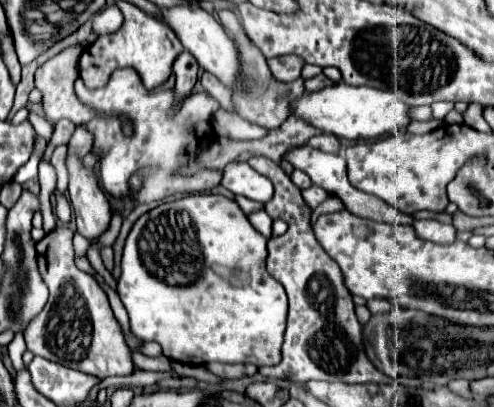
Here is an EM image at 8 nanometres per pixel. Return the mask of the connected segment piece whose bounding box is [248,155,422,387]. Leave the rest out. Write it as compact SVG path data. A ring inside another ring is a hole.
M254 155L248 165L268 177L274 183L274 197L264 205L272 219L284 219L288 231L280 237L268 239L268 273L278 279L288 295L288 323L282 343L282 361L272 367L260 367L258 373L268 379L290 379L298 383L308 383L312 379L328 383L398 383L406 387L422 387L418 377L388 377L378 371L368 359L362 343L362 325L356 319L352 295L344 289L342 273L336 261L320 249L310 227L312 209L304 203L302 191L292 183L290 175L282 171L278 163L264 155Z

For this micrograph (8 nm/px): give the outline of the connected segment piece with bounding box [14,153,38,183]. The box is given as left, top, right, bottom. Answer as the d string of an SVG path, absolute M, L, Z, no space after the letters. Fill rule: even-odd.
M34 153L34 155L31 155L30 157L30 161L18 169L18 173L16 173L14 181L16 181L16 183L26 183L28 179L36 179L37 176L37 155Z

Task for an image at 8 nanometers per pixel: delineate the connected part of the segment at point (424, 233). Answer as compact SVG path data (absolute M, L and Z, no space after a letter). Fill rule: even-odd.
M418 219L412 223L416 229L416 235L424 241L432 241L432 243L440 243L440 245L452 245L456 243L456 227L442 223L442 221L434 221L434 219Z

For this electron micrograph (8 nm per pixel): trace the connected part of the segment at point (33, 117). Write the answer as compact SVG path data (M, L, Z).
M29 111L28 120L32 124L36 133L41 135L47 142L49 142L53 134L53 128L45 120L45 118L38 116L33 111Z

